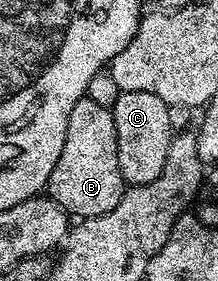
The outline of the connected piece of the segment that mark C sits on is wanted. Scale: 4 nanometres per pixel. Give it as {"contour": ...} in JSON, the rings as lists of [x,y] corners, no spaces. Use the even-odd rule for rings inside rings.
{"contour":[[[131,90],[122,92],[117,96],[111,109],[115,122],[115,134],[117,135],[117,149],[119,150],[119,170],[126,185],[150,184],[163,174],[163,166],[167,164],[167,154],[173,145],[175,129],[170,105],[159,98],[159,94],[147,94],[147,90]]]}

